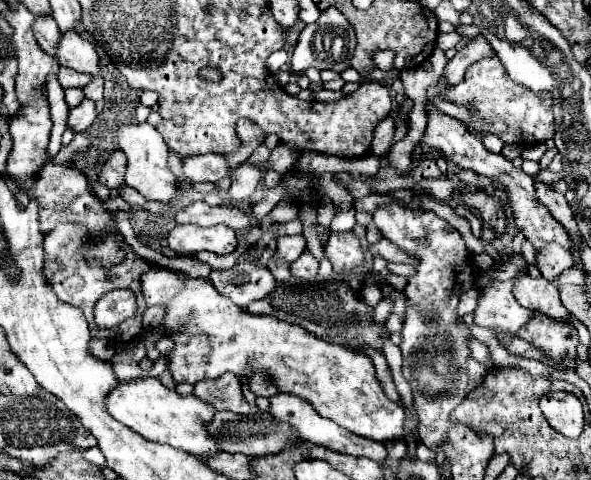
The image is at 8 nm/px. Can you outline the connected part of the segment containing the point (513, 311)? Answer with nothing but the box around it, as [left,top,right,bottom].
[474,279,540,333]

